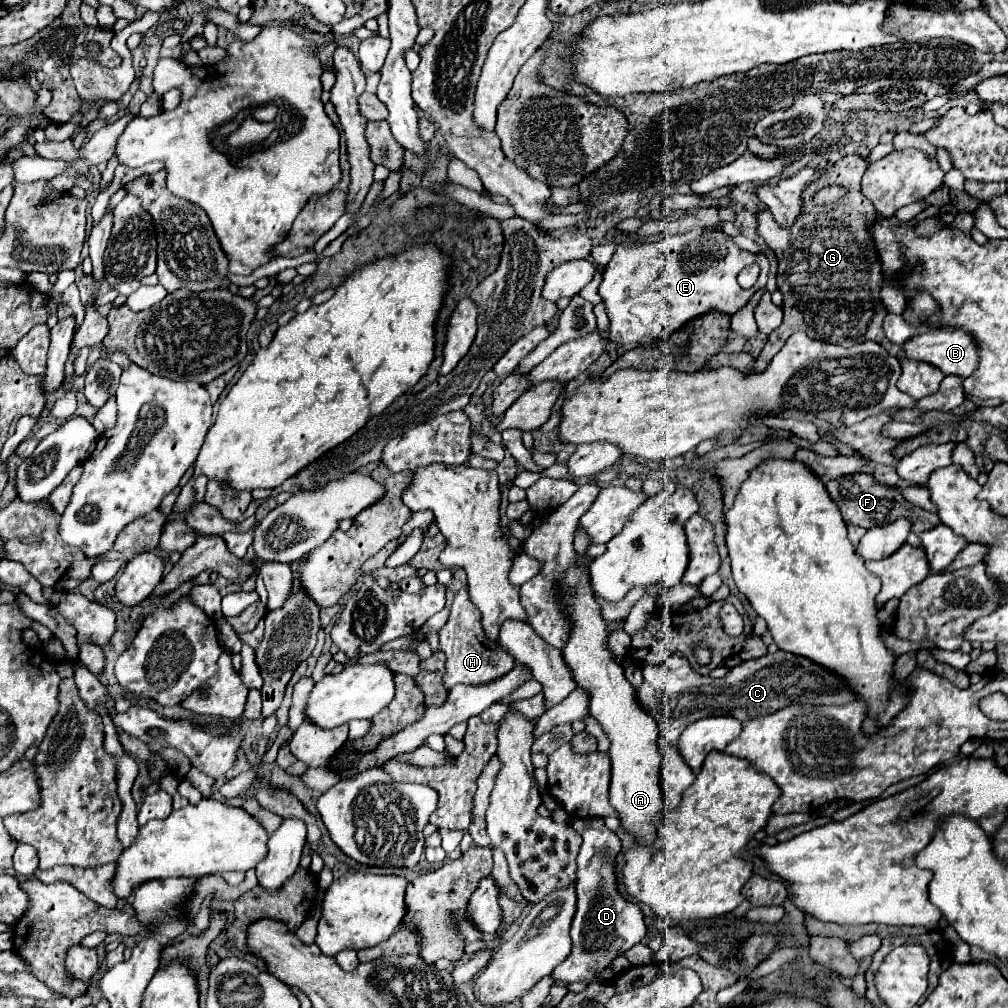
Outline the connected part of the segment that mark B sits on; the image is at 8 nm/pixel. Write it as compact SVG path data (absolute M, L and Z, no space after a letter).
M926 328L926 332L910 338L898 358L910 358L910 360L922 360L928 362L936 368L940 368L944 372L944 376L960 376L960 378L968 378L978 362L978 350L976 350L976 342L970 334L966 334L964 330L946 330L946 328Z

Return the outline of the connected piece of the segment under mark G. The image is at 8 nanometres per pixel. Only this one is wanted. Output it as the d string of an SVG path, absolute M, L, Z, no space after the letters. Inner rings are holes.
M846 156L834 164L826 176L804 190L804 210L790 230L784 230L768 210L758 214L758 234L778 256L778 290L784 296L784 320L768 336L754 372L764 372L768 368L770 360L792 332L806 332L810 338L832 344L844 344L844 340L886 342L882 330L886 308L880 300L880 260L868 232L870 222L878 216L872 202L868 202L860 192L864 170L866 162L860 156ZM826 186L842 186L848 194L832 204L816 206L812 196L818 188Z

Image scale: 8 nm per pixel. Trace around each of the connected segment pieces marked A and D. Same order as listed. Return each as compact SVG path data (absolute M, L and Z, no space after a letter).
M578 528L576 530L576 538L574 538L574 550L578 554L580 564L574 566L572 570L568 570L562 578L560 588L566 592L562 602L566 604L568 612L570 612L570 620L572 620L572 634L570 640L566 644L566 648L562 650L566 664L570 666L574 680L578 682L580 688L584 688L590 696L590 714L600 722L600 726L604 728L604 732L608 734L612 746L610 746L610 758L612 758L612 784L610 784L610 804L620 812L620 822L622 826L636 836L636 840L642 842L652 842L656 838L656 822L660 812L666 808L664 798L662 798L662 788L660 788L660 748L658 748L658 724L656 720L644 712L634 698L634 686L626 680L624 670L620 664L614 662L614 654L610 650L606 650L606 622L600 616L600 606L594 600L594 592L590 586L590 574L588 574L588 558L584 556L586 548L588 548L588 536Z
M576 818L572 828L584 838L578 854L578 880L576 880L576 914L572 920L572 952L564 962L560 962L552 978L556 982L594 982L596 974L610 966L610 962L630 950L634 944L642 942L646 936L646 924L640 908L626 902L616 890L614 858L620 852L618 836L604 826L602 818Z

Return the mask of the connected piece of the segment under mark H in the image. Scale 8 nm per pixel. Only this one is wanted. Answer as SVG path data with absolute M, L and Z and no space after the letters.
M466 586L456 592L456 598L450 608L450 618L440 630L440 650L446 654L446 674L442 678L446 690L450 690L456 684L478 686L484 682L494 682L496 678L502 678L514 668L514 658L510 654L496 648L494 642L486 640L484 644L484 632L480 628L480 612L470 602Z

